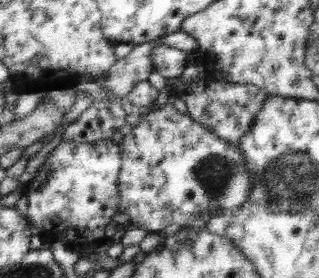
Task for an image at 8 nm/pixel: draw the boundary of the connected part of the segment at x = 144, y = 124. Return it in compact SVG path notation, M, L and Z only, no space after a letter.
M167 103L140 116L138 125L122 138L122 163L117 181L118 211L128 215L130 228L161 234L161 230L166 226L190 225L198 219L200 213L225 215L238 211L251 190L251 175L245 169L239 143L220 139L201 123L178 112L173 104Z

